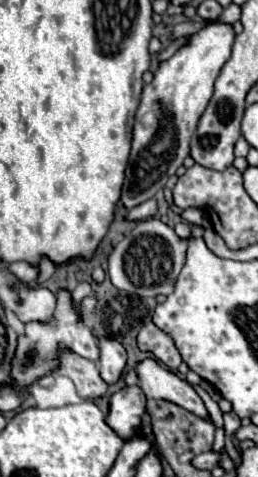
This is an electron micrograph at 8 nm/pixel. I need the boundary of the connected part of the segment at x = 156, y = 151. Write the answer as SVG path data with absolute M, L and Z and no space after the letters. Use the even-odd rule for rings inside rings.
M213 23L203 27L199 33L193 35L187 47L181 47L169 61L161 63L155 73L155 79L145 85L141 93L141 103L135 113L137 119L131 137L131 157L119 199L125 209L133 209L143 201L155 197L155 193L165 187L167 179L189 155L191 137L197 129L199 117L203 115L213 95L213 83L221 67L231 57L233 39L235 33L231 25ZM143 117L151 117L149 121L153 121L153 125L145 127Z

